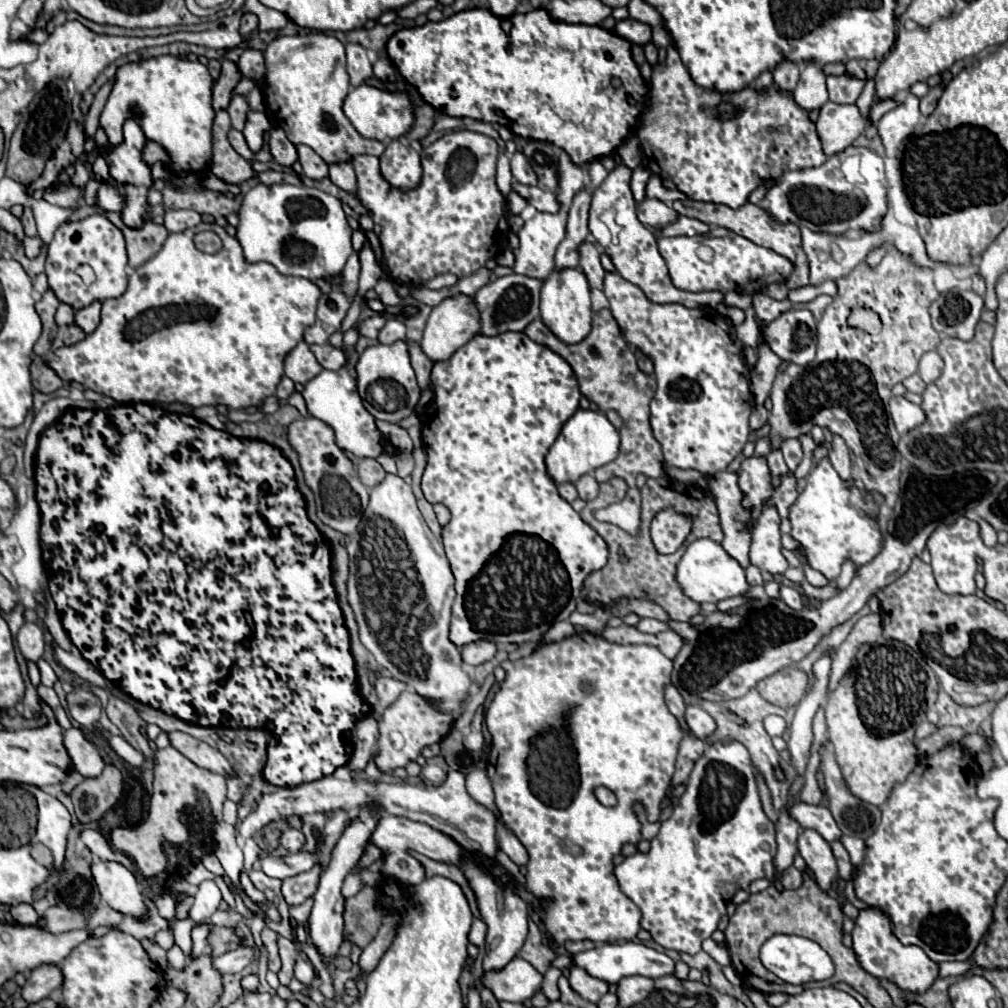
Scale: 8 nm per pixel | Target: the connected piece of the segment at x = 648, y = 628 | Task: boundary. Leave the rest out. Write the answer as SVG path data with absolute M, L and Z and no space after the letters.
M645 618L645 620L641 620L641 622L637 624L637 628L639 628L639 630L643 630L643 632L657 634L657 632L669 630L671 626L669 626L669 624L665 624L665 622L659 622L659 620L655 620L655 618Z

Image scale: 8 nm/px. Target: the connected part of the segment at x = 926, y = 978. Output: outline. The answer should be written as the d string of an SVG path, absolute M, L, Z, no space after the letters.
M869 906L869 908L859 910L859 916L855 920L855 928L851 932L851 938L853 938L851 948L853 948L861 968L865 972L869 972L871 976L879 978L879 980L885 978L885 980L897 984L905 992L923 994L939 978L939 964L933 962L919 946L901 944L897 940L897 936L893 934L889 914L881 908L877 908L877 906Z

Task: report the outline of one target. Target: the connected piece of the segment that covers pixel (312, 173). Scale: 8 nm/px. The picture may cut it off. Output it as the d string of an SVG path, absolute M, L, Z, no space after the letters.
M299 144L297 146L297 152L299 152L299 162L303 166L303 174L307 178L313 178L313 180L321 180L327 176L327 164L307 146Z

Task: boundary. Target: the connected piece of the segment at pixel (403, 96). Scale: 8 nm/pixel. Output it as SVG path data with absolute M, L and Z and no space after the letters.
M361 84L361 86L351 88L349 94L345 96L343 110L361 136L373 138L379 142L399 140L401 136L405 136L413 128L413 120L415 120L413 102L407 92L387 92L387 90L369 86L369 84Z

